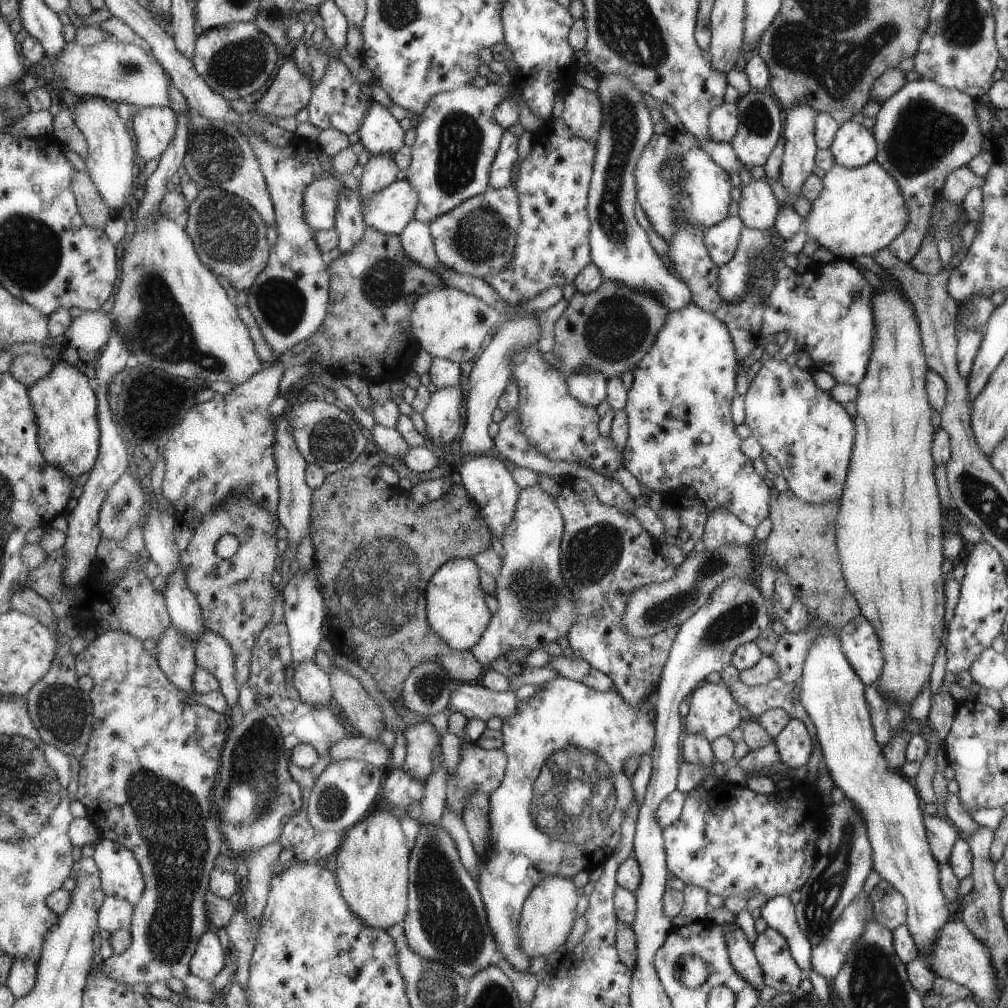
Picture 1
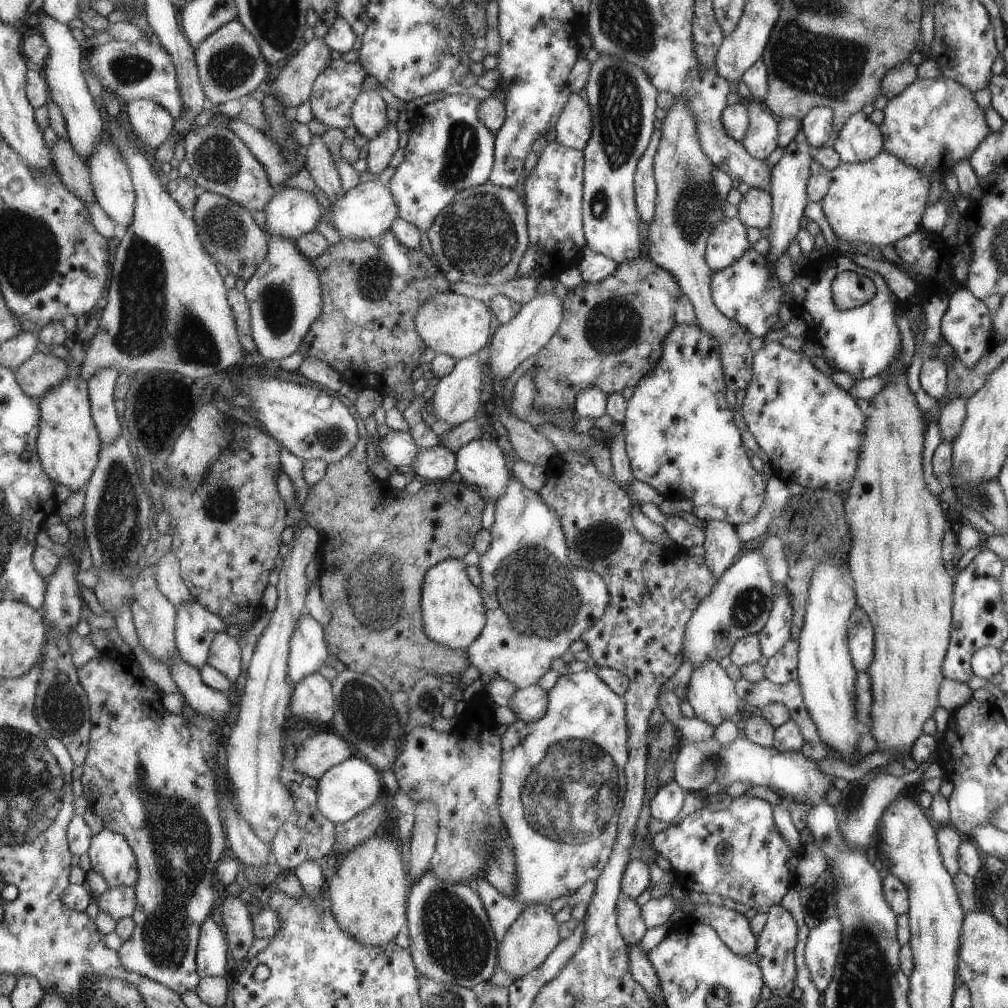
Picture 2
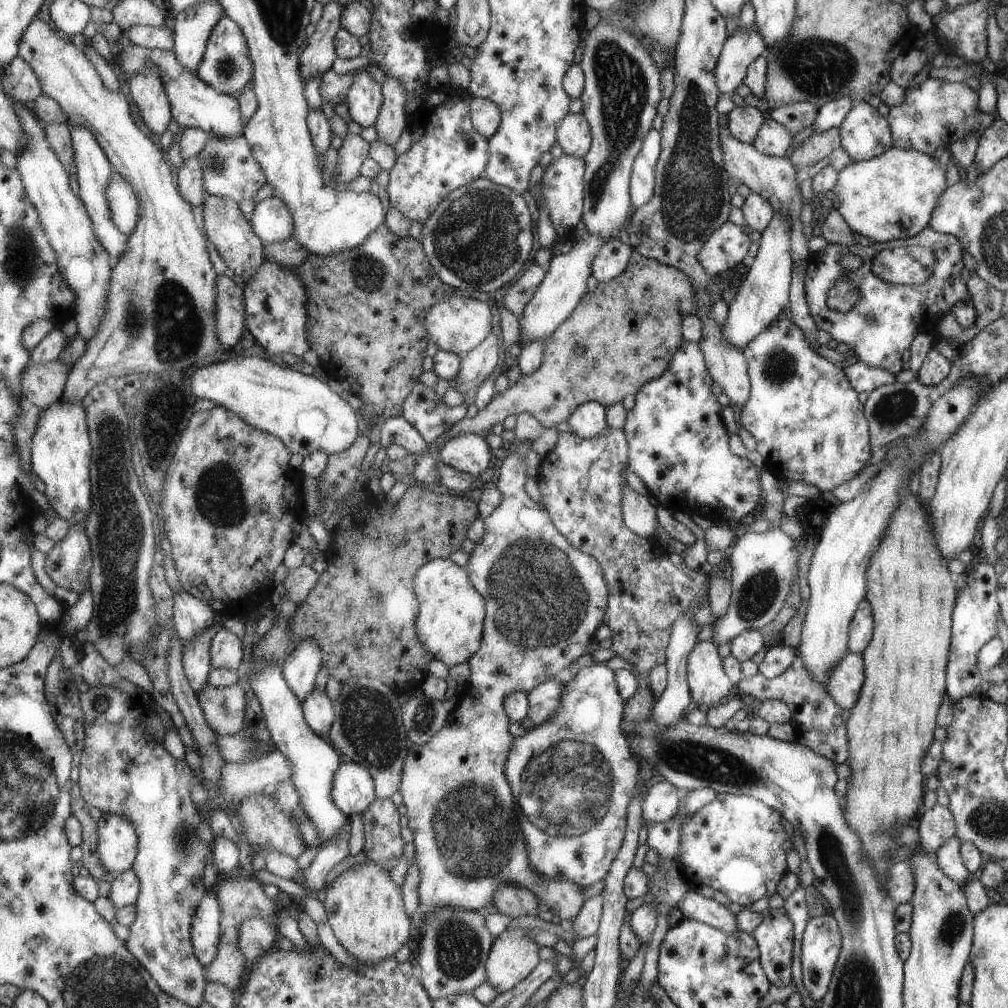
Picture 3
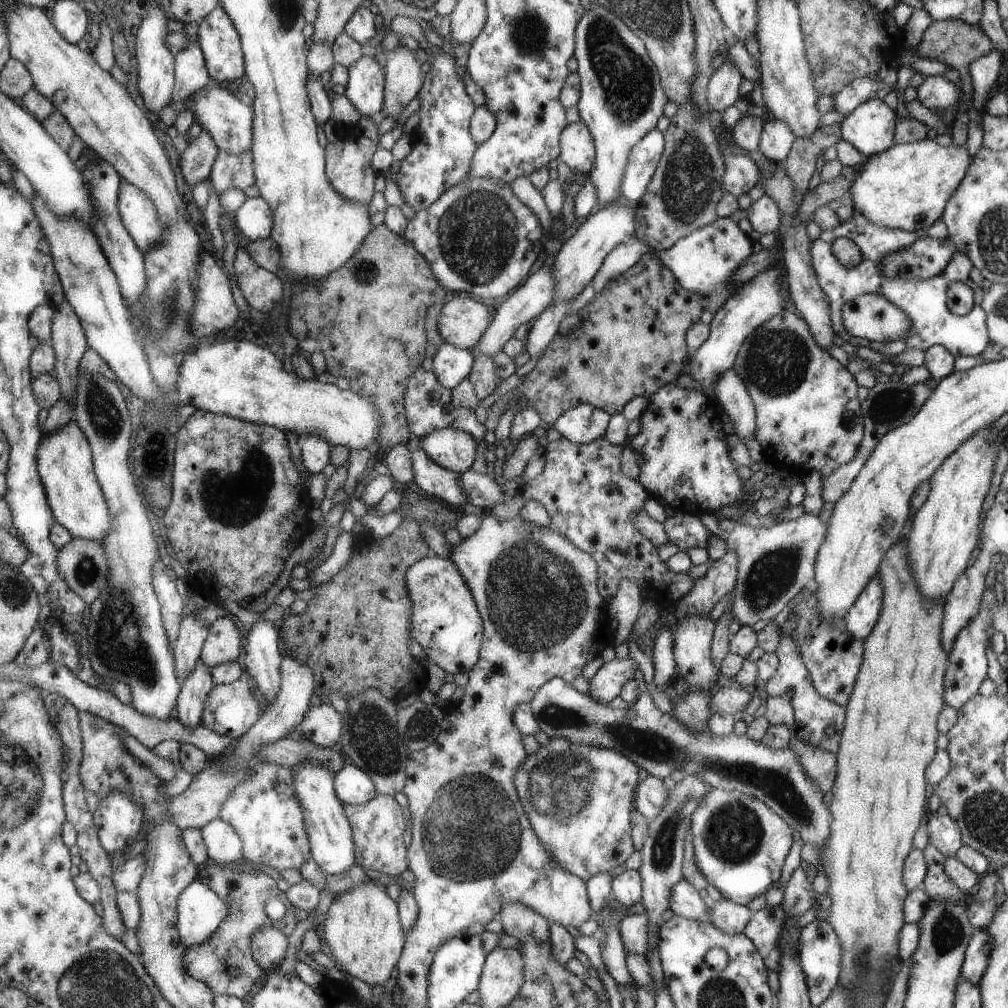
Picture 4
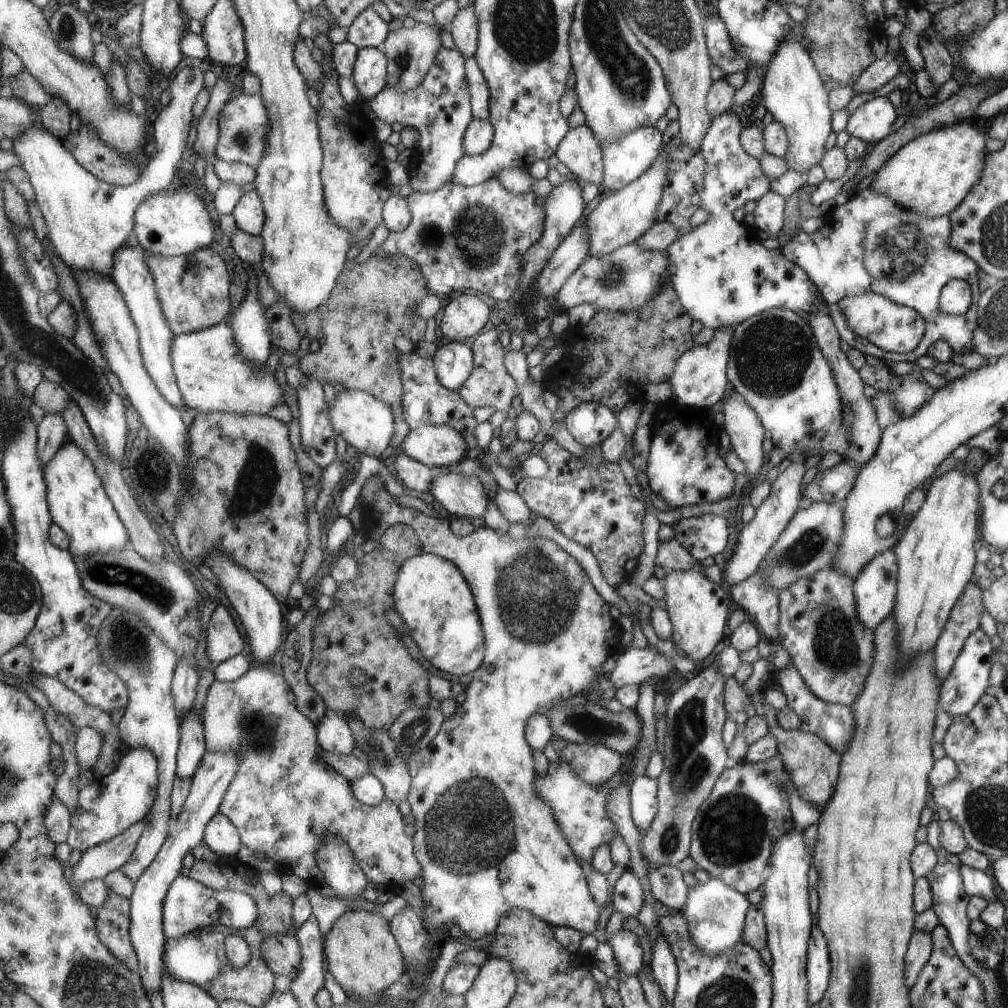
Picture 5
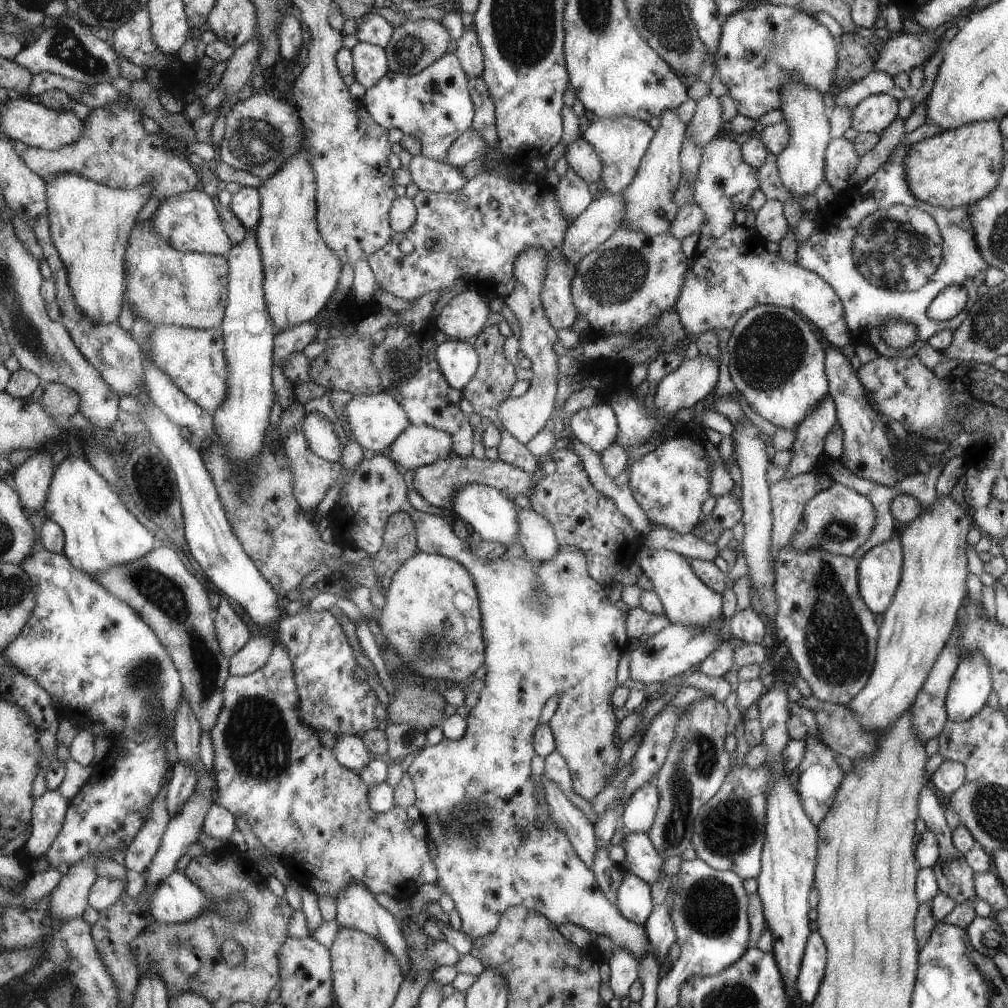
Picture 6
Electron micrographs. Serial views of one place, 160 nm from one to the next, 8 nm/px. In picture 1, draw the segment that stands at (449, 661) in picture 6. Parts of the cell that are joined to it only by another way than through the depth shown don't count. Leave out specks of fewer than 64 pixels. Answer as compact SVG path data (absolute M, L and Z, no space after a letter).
M454 558L446 562L433 576L428 586L428 621L454 649L471 651L481 640L493 615L481 586L481 567L475 559Z

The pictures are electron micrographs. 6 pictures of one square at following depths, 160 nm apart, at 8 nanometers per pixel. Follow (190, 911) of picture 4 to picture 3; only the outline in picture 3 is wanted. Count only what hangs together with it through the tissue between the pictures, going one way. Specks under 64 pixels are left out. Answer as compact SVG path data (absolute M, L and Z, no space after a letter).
M206 894L196 910L192 941L196 955L207 967L220 953L222 910L215 894Z

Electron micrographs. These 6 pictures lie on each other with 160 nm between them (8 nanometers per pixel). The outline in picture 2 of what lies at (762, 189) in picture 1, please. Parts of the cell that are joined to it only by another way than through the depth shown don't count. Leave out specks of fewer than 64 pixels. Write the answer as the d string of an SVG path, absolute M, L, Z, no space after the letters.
M749 187L741 195L737 205L736 216L745 226L752 226L761 230L768 226L772 215L772 198L767 191Z

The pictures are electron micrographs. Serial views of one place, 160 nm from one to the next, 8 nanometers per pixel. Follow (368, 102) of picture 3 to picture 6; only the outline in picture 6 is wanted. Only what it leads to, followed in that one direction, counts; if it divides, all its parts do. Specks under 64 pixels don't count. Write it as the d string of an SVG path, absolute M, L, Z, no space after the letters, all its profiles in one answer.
M361 42L353 47L356 77L365 88L373 88L391 71L387 51L379 45Z

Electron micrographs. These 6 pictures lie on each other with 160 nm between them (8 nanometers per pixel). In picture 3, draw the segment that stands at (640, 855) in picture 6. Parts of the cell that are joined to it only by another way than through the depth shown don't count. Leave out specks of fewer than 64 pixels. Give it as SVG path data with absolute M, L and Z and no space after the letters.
M689 890L680 898L676 908L683 919L695 919L728 935L739 931L734 914L713 898L708 899Z

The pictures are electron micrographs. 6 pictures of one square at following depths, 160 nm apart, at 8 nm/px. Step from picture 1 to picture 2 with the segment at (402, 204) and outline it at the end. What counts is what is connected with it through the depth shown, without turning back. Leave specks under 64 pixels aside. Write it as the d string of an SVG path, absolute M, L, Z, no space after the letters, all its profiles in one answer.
M378 178L359 183L355 188L348 190L343 198L331 202L329 208L332 210L332 223L341 240L380 237L401 217L400 206L396 203L389 184L382 184Z

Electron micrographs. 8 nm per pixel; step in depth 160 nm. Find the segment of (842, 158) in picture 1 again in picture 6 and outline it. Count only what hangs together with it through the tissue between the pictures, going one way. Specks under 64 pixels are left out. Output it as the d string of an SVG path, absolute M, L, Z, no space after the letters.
M888 93L865 97L852 108L850 127L858 133L880 133L897 117L898 100Z

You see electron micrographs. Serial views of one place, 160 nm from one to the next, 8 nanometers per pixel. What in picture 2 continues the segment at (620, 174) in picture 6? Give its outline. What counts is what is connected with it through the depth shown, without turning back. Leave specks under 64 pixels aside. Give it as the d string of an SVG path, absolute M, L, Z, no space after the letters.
M653 129L651 140L636 166L636 205L641 220L646 224L654 218L656 183L652 165L656 150L659 148L660 136L661 131Z

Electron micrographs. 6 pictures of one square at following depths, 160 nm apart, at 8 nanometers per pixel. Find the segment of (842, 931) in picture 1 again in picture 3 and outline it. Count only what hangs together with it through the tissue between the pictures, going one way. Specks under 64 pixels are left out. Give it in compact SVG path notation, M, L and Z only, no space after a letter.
M825 913L807 921L800 940L800 968L802 985L815 1002L828 989L840 940L837 921L831 915Z

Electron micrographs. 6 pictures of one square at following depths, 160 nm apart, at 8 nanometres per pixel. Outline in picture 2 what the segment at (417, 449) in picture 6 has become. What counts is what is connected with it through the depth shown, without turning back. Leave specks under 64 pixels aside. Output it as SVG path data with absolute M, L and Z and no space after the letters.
M491 434L484 438L473 439L462 446L456 453L457 472L462 480L472 487L477 488L486 502L495 502L495 506L508 489L509 481L512 480L512 471L507 468L507 458L503 450L497 446Z

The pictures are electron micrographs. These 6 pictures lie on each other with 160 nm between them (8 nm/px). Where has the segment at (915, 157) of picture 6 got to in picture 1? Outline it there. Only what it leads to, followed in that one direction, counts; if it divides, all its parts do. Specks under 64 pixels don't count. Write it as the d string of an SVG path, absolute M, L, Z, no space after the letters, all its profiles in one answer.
M875 159L863 166L846 169L833 163L820 180L822 189L819 196L810 202L810 210L802 221L802 228L807 237L812 238L817 246L826 248L835 257L851 260L855 256L872 256L884 249L903 229L908 220L908 210L904 199L892 175Z

